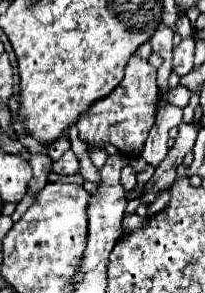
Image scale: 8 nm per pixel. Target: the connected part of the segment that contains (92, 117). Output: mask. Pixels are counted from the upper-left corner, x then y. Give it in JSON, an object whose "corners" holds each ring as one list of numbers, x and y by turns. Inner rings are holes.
{"corners":[[131,56,129,64,125,66,125,76,121,84,107,98,101,98,97,100,97,104,89,106,89,110,83,112,77,120,79,140,83,140,85,144,109,142,123,150,123,154,127,156,139,156,157,116,159,88,155,82,155,72,157,70,147,60]]}

